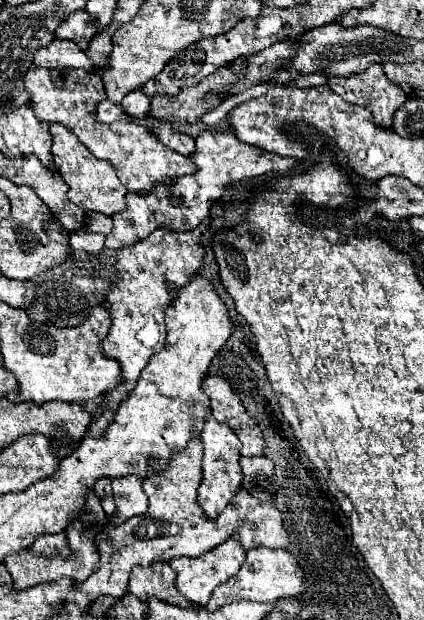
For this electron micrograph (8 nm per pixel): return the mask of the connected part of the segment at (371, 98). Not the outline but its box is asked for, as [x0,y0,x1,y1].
[329,63,407,129]

